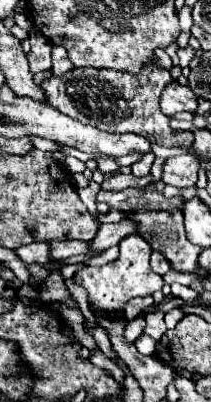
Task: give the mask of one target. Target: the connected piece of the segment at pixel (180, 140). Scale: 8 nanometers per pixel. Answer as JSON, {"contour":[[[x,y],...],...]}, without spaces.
{"contour":[[[151,58],[151,64],[145,64],[141,74],[125,74],[121,70],[97,70],[97,68],[73,68],[63,76],[49,76],[43,82],[45,100],[49,106],[57,108],[59,112],[89,124],[97,126],[99,130],[111,134],[125,134],[133,132],[149,142],[159,146],[193,146],[193,132],[175,132],[169,126],[169,118],[159,108],[159,96],[163,88],[171,82],[171,74],[167,68],[161,68]]]}

